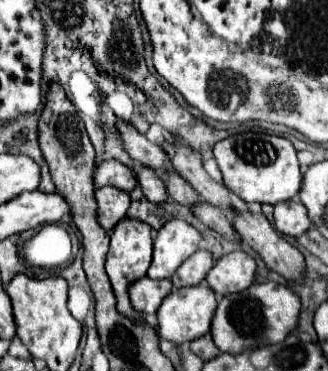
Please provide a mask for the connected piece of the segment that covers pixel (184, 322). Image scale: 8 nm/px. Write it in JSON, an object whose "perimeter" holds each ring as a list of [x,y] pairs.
{"perimeter":[[[205,282],[197,284],[197,286],[189,286],[189,288],[175,288],[157,310],[159,336],[169,342],[175,342],[175,344],[183,344],[183,342],[201,338],[203,334],[209,332],[209,324],[213,320],[215,308],[217,308],[215,292]]]}

